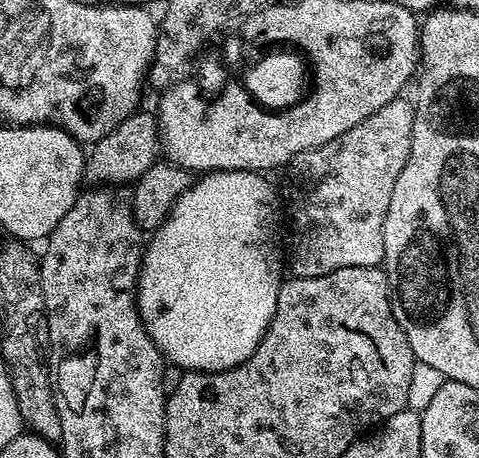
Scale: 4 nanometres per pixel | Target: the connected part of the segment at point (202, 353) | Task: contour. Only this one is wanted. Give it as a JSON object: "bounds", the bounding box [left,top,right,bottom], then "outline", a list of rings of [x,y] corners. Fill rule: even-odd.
{"bounds":[138,172,284,372],"outline":[[[207,172],[205,174],[199,175],[197,179],[191,183],[188,190],[184,190],[184,194],[180,194],[180,198],[172,206],[172,210],[166,215],[166,221],[160,225],[160,227],[153,229],[151,238],[149,237],[148,243],[145,245],[142,254],[142,269],[138,275],[138,313],[142,319],[142,324],[146,328],[146,333],[152,338],[154,345],[162,351],[163,357],[173,367],[183,369],[188,372],[223,372],[229,368],[235,368],[243,364],[248,358],[252,358],[252,354],[256,350],[256,346],[260,346],[260,342],[264,338],[264,334],[268,330],[268,326],[272,322],[272,318],[276,314],[276,298],[280,294],[282,285],[284,283],[284,275],[282,276],[282,264],[284,268],[284,256],[282,260],[282,240],[278,237],[278,227],[282,224],[282,212],[278,209],[278,192],[269,184],[267,177],[260,172]]]}

